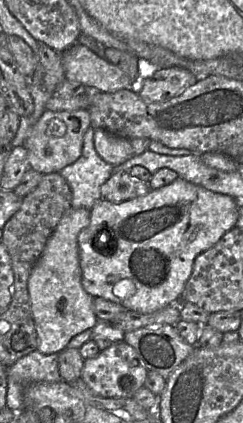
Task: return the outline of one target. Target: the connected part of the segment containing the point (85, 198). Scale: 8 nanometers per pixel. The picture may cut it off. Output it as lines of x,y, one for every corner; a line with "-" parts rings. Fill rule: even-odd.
90,125
84,134
80,157
59,173
65,178
72,191
72,208
90,210
102,199
101,188
112,175
113,165
106,163
94,145
95,129

